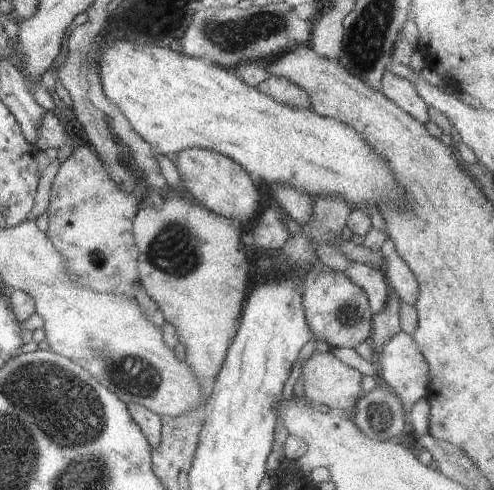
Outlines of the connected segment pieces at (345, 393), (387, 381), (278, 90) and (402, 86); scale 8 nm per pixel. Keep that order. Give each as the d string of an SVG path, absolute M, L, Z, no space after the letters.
M330 351L324 354L315 352L310 356L302 367L302 375L299 379L304 388L304 400L314 406L325 406L332 412L342 413L344 410L354 410L355 403L363 395L360 372L338 360Z
M398 332L390 340L386 340L378 356L378 373L381 383L397 393L405 404L405 410L410 412L411 407L420 398L428 396L428 384L431 384L432 376L430 376L430 368L428 368L426 358L422 356L413 336L403 332Z
M270 76L268 80L255 87L262 94L274 98L280 104L286 104L290 108L308 108L311 109L311 101L308 94L300 86L288 82L286 78Z
M386 71L383 75L381 93L398 108L416 118L422 125L429 121L429 107L426 102L416 93L412 82Z

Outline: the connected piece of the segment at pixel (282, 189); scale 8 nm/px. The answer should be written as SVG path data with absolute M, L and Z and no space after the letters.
M269 184L270 196L288 212L299 225L308 224L312 218L312 204L314 198L288 184Z

